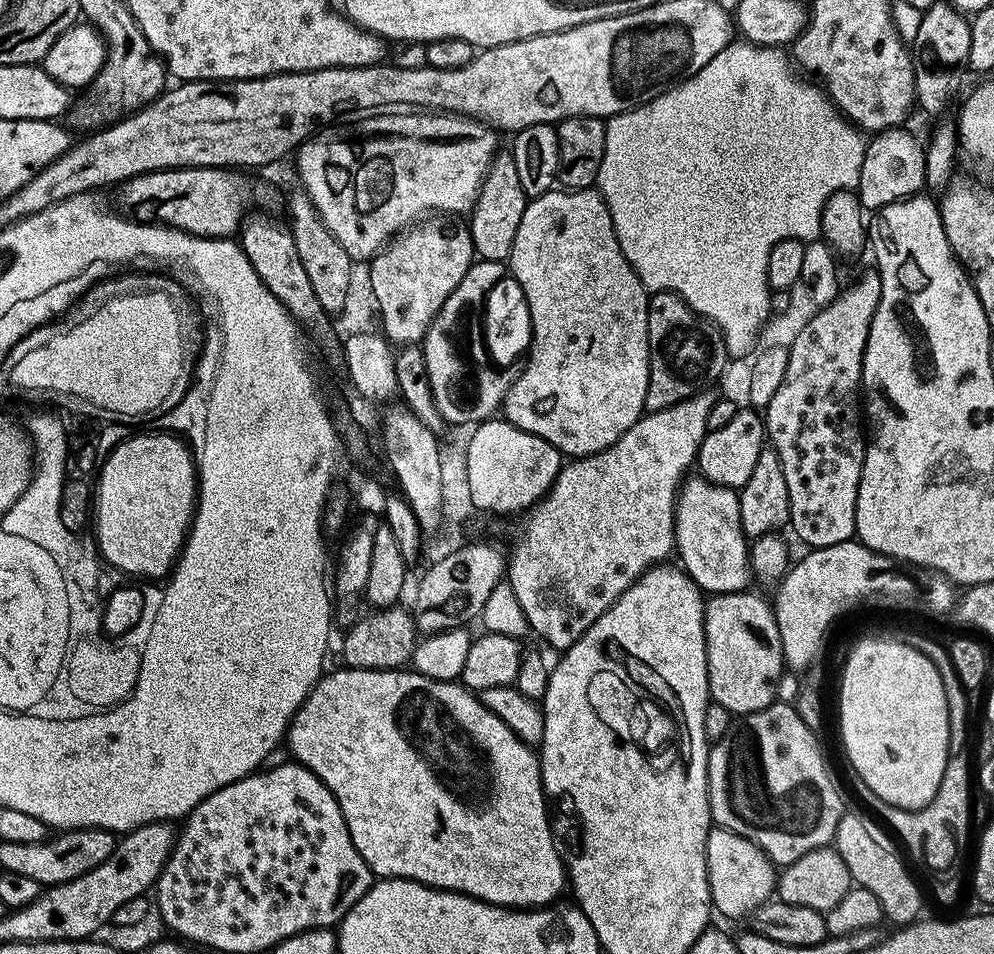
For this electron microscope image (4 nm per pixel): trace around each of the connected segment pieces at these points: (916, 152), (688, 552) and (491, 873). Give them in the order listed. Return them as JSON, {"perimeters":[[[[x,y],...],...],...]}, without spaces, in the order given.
{"perimeters":[[[[888,128],[875,133],[865,145],[859,186],[856,189],[863,209],[875,212],[894,201],[917,195],[925,187],[925,147],[906,128]]],[[[699,474],[689,475],[676,494],[674,530],[675,555],[680,555],[679,563],[701,593],[742,592],[753,583],[748,561],[750,540],[742,530],[737,489],[715,484]]],[[[340,666],[337,672],[325,671],[288,724],[286,748],[287,744],[292,751],[291,759],[309,768],[334,794],[342,810],[342,818],[346,818],[350,842],[354,842],[354,850],[358,850],[366,866],[370,866],[373,877],[413,880],[444,892],[461,892],[464,896],[473,896],[475,900],[485,900],[487,904],[521,910],[551,906],[566,892],[566,865],[558,841],[552,835],[550,809],[540,777],[537,749],[522,742],[522,738],[518,738],[518,734],[514,734],[514,730],[510,730],[502,718],[490,714],[490,710],[482,706],[479,695],[463,684],[426,678],[415,670]]]]}

